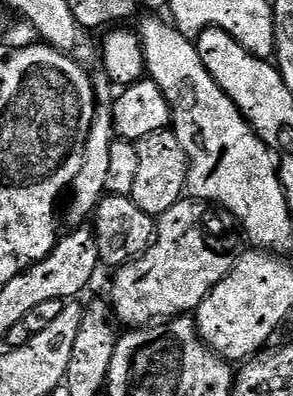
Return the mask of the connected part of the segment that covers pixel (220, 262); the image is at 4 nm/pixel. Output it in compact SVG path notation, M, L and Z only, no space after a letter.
M195 200L173 204L169 212L158 215L153 241L139 257L122 263L111 286L110 309L120 327L138 328L160 320L190 315L209 296L209 292L235 267L237 250L203 231L204 207Z

